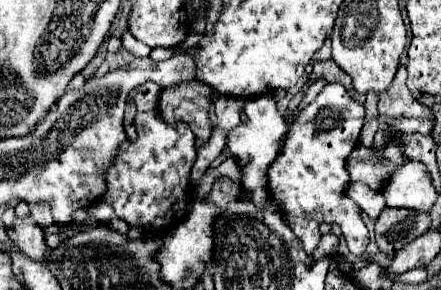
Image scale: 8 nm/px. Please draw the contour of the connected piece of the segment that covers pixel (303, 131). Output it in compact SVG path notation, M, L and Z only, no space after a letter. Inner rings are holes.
M326 84L324 90L316 96L314 102L310 102L294 120L294 124L290 126L282 152L278 154L278 158L272 162L270 170L268 170L268 188L272 194L272 200L280 206L280 210L286 214L288 218L288 226L292 228L292 232L302 240L304 250L308 254L312 254L312 250L318 246L320 240L320 232L318 232L318 224L320 222L328 222L328 224L340 224L344 238L348 242L348 250L354 256L364 256L366 246L368 246L368 230L360 218L360 208L346 198L346 188L348 188L348 172L346 172L346 158L348 154L356 148L358 144L358 136L360 130L364 126L364 106L356 100L350 98L350 94L346 92L346 88L342 84Z

